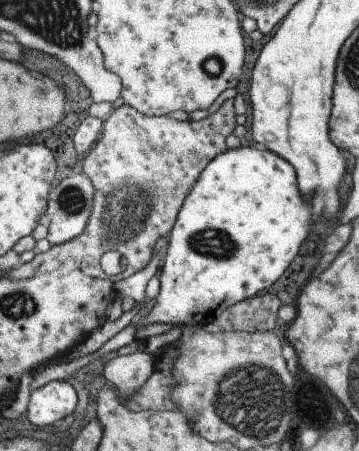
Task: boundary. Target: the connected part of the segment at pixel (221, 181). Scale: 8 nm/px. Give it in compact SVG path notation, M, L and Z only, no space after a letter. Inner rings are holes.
M242 146L220 154L202 172L198 186L194 186L182 204L174 234L170 236L170 248L164 256L160 276L162 290L154 300L150 314L140 324L126 326L100 350L72 362L50 366L32 376L30 392L56 380L68 380L96 358L120 352L136 340L140 326L178 324L182 330L194 326L206 328L206 324L220 318L222 312L234 304L266 294L294 260L308 234L308 226L310 202L302 200L294 170L282 156L256 146Z

